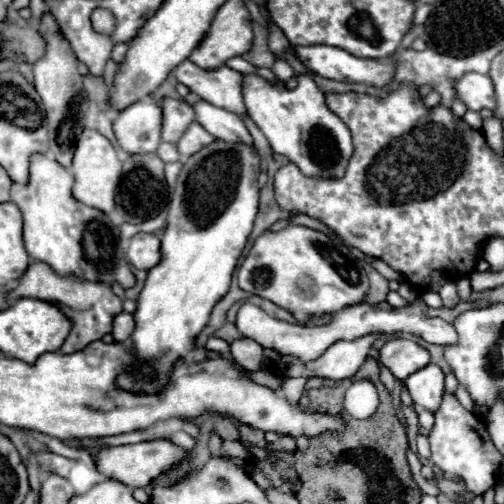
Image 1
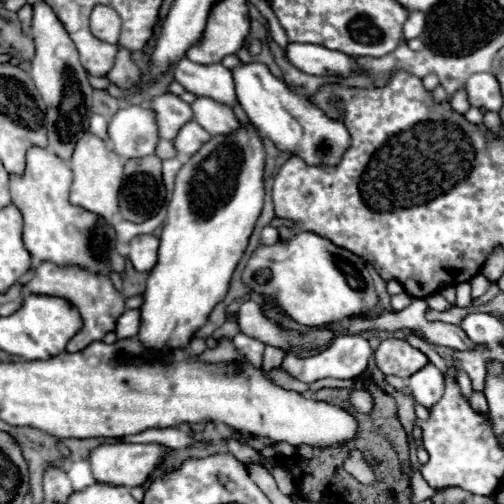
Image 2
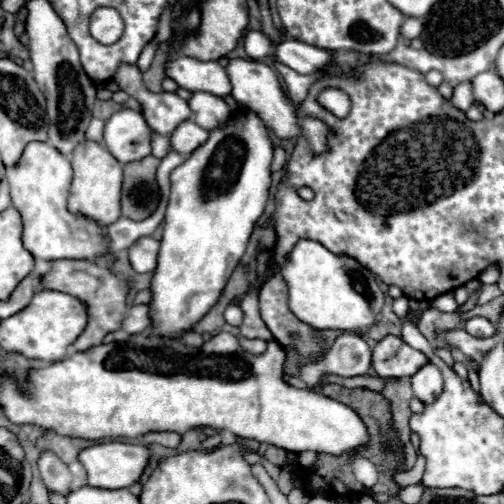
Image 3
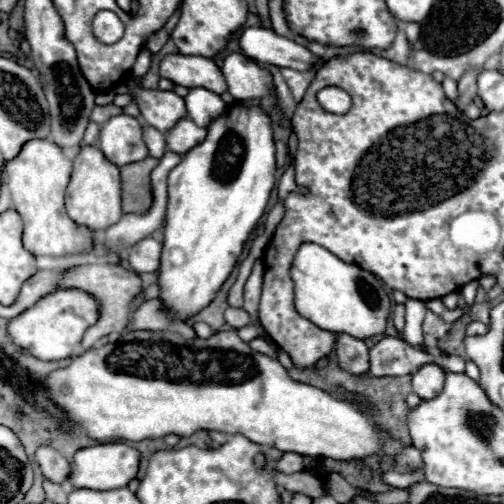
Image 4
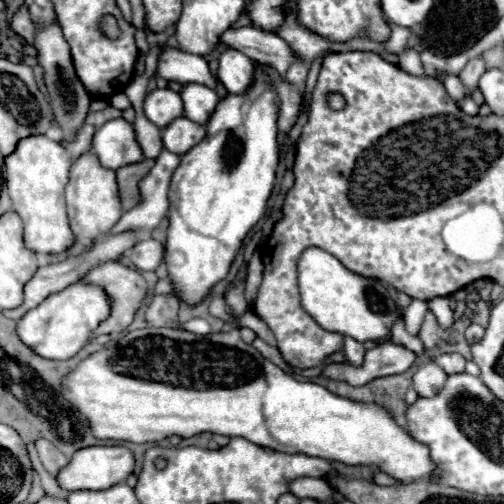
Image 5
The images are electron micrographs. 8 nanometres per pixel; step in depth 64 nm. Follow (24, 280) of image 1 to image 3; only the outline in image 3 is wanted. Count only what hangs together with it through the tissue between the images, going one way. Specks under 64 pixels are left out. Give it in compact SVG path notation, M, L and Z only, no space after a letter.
M56 260L48 268L48 272L40 278L42 290L58 290L66 292L70 296L76 296L88 312L88 326L86 330L76 338L74 350L88 350L104 340L108 332L116 332L122 326L122 320L126 316L126 294L128 286L120 282L118 276L114 276L108 268L86 262L86 260Z

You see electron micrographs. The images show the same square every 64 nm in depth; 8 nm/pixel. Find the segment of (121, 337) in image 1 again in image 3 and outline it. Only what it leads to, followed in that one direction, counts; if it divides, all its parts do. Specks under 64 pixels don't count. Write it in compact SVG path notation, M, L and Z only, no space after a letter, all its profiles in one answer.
M140 304L140 306L132 306L126 314L126 318L122 320L122 330L128 334L140 334L144 330L148 330L152 326L150 316L148 316L148 306Z

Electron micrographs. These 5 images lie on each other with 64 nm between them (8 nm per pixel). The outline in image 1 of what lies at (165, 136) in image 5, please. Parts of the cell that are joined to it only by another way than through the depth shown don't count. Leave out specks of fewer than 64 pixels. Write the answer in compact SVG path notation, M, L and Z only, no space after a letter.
M192 122L190 128L184 132L184 136L180 138L180 142L178 142L176 146L178 146L178 152L180 152L184 158L188 158L188 156L196 154L198 150L202 150L204 146L212 144L214 140L216 140L216 138L214 138L210 132L206 132L198 122Z

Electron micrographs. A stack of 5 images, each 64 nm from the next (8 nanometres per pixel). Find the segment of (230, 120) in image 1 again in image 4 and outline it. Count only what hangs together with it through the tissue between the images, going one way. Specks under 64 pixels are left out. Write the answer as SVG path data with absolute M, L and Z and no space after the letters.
M192 88L184 100L186 100L190 120L204 128L210 126L212 120L216 120L226 112L224 100L206 88Z

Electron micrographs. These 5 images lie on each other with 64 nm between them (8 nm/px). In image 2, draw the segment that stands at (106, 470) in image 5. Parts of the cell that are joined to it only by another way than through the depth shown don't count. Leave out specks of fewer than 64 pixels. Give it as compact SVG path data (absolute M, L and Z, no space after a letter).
M102 444L96 450L92 450L92 454L88 456L88 462L92 466L94 478L96 482L106 482L106 484L114 484L114 486L142 486L148 476L160 466L160 462L164 460L168 448L162 444Z

